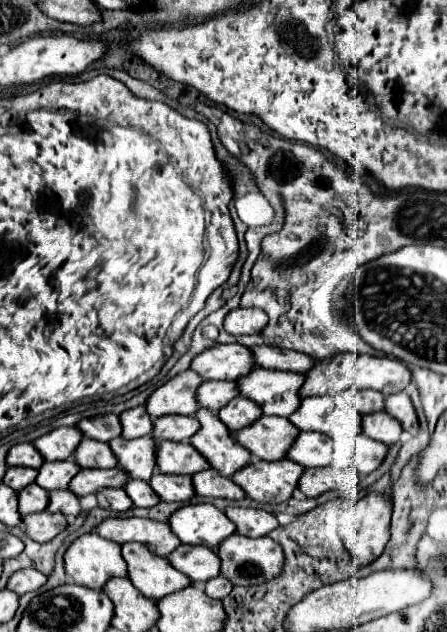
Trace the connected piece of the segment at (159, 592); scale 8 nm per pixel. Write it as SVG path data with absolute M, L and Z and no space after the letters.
M123 544L121 556L127 562L127 578L147 598L159 600L191 584L185 574L177 572L165 558L143 548L143 544Z

